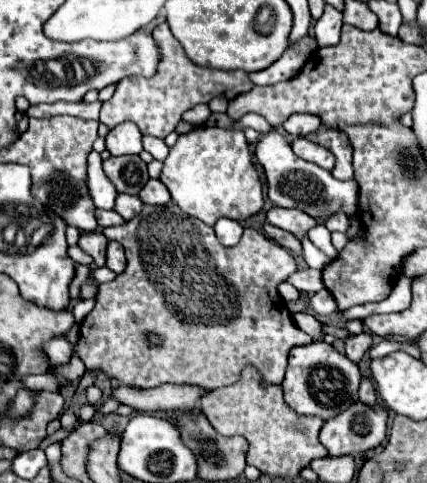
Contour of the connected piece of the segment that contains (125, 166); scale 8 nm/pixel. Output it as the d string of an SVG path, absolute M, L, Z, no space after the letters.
M139 155L109 157L103 161L103 171L109 177L109 181L115 185L117 193L137 195L141 187L149 181L147 163L141 161Z

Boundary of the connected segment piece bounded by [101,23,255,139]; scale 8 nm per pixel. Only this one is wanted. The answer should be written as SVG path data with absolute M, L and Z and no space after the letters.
M161 23L153 29L153 37L157 41L157 45L161 47L161 63L157 73L147 79L147 77L127 77L123 79L113 97L109 101L103 103L101 107L101 123L105 123L109 129L113 129L115 125L123 123L123 121L133 121L143 135L151 135L151 137L159 137L165 139L181 121L181 115L199 105L199 103L209 103L213 97L221 95L227 97L233 89L235 89L235 97L251 91L251 87L255 87L249 79L249 75L245 71L219 71L219 69L209 69L209 67L197 67L183 51L183 47L179 45L179 41L173 37L171 29L167 23Z

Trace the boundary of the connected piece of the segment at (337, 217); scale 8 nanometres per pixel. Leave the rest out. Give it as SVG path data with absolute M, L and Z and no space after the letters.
M337 211L335 215L331 215L331 219L327 219L327 229L329 231L341 231L341 233L345 233L347 227L349 227L349 219L341 211Z

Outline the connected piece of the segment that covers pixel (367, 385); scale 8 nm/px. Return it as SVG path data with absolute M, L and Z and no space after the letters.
M363 375L361 379L361 387L359 387L359 399L363 403L369 403L369 405L375 405L377 403L377 393L375 393L375 387L373 387L373 381L369 377Z

